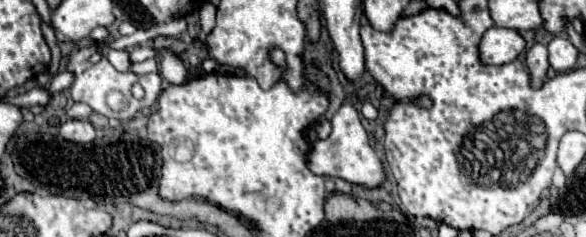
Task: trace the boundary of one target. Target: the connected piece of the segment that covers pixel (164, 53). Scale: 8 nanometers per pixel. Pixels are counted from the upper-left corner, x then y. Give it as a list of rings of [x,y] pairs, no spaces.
[[[151,47],[151,49],[155,51],[155,57],[159,57],[159,61],[161,61],[163,79],[167,79],[173,85],[181,85],[187,81],[189,69],[187,69],[185,61],[181,59],[181,55],[177,55],[169,49],[155,49],[155,47]]]

